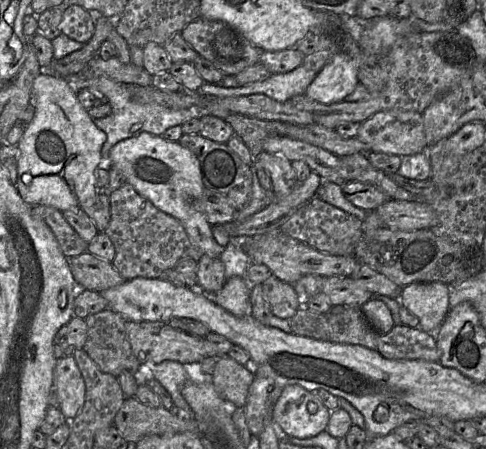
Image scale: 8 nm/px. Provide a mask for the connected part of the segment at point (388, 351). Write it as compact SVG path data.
M403 324L395 325L388 333L378 336L376 351L395 360L439 362L441 356L434 337L419 327Z

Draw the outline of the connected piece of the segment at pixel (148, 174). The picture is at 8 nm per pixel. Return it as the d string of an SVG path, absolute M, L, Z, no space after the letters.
M142 132L132 138L117 143L109 155L112 166L119 169L126 180L143 197L148 199L162 212L176 218L184 227L192 244L202 254L212 258L220 258L224 247L217 243L212 234L212 225L203 214L203 191L200 163L197 156L179 142L171 142L148 132Z

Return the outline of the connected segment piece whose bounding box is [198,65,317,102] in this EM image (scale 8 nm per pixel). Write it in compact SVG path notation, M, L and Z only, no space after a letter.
M299 66L286 73L272 74L264 81L249 83L238 87L221 87L204 82L198 91L216 97L244 96L264 94L269 98L285 102L294 96L305 95L307 88L315 79L317 73Z

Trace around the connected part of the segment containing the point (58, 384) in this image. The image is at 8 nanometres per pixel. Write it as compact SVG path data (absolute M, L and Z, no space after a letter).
M63 356L55 367L54 391L60 410L68 421L74 419L85 402L85 382L73 356Z

